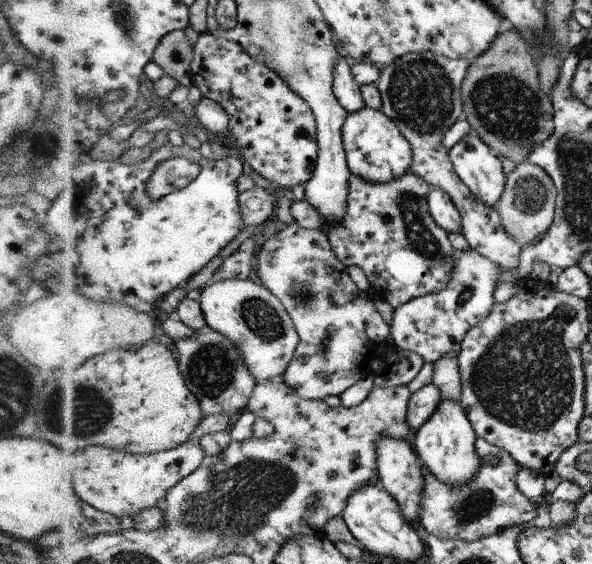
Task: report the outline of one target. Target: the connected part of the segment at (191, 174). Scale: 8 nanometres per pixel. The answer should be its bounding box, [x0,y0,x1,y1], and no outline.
[149,158,202,200]

